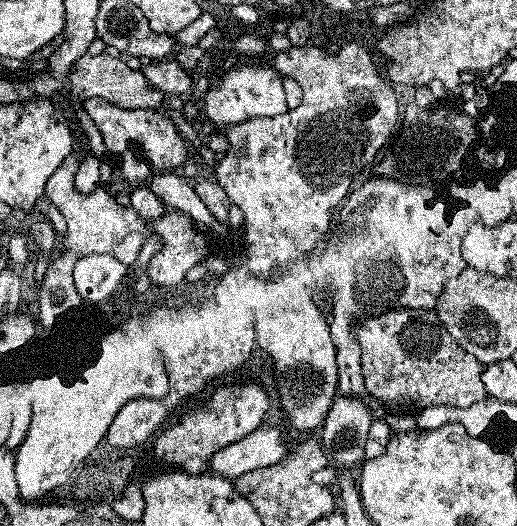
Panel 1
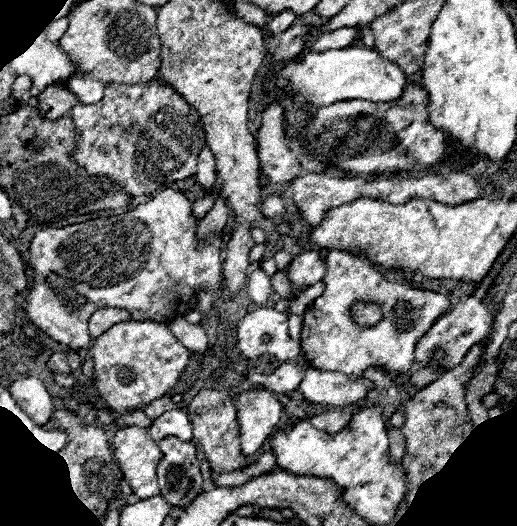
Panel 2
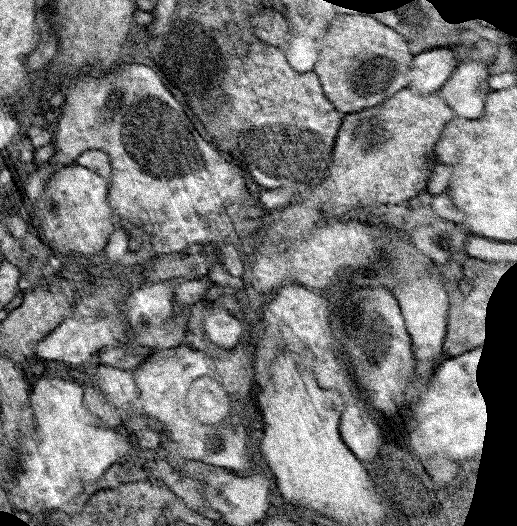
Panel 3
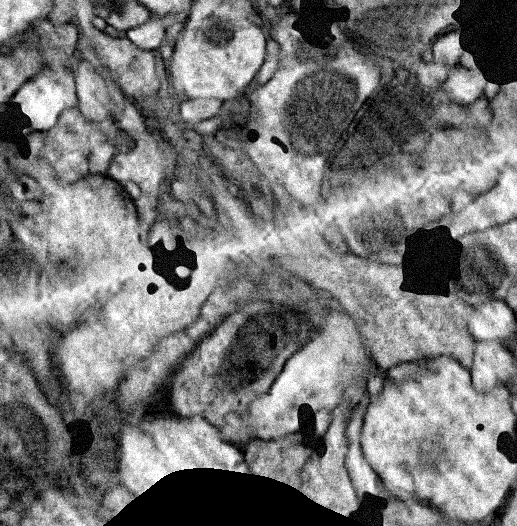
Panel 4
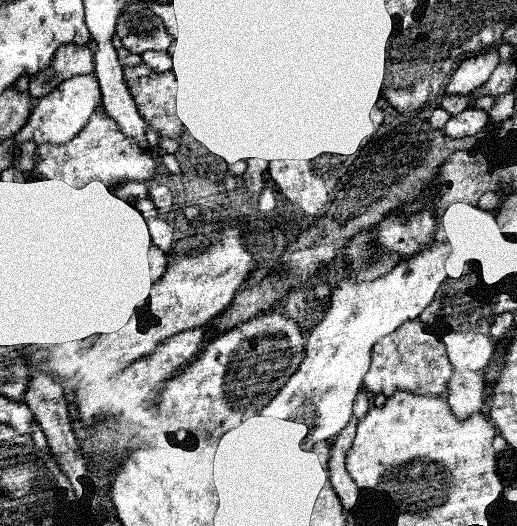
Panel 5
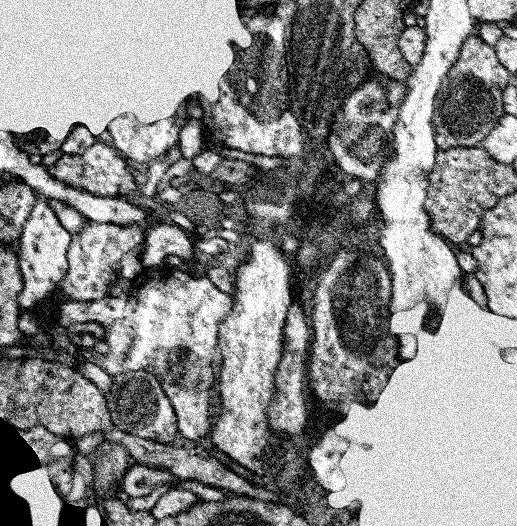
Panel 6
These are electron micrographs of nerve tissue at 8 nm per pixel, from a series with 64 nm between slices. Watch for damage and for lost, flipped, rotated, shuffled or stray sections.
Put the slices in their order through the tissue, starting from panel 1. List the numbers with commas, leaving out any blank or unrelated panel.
1, 3, 2, 4, 6, 5

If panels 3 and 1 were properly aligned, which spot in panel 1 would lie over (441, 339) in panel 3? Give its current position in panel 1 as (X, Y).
(248, 470)

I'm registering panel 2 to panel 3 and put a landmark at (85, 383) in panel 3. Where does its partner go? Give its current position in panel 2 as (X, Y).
(301, 417)

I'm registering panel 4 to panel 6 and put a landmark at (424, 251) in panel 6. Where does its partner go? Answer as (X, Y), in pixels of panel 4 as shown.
(350, 345)

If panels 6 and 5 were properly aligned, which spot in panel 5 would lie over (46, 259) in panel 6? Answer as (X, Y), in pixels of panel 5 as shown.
(56, 124)

